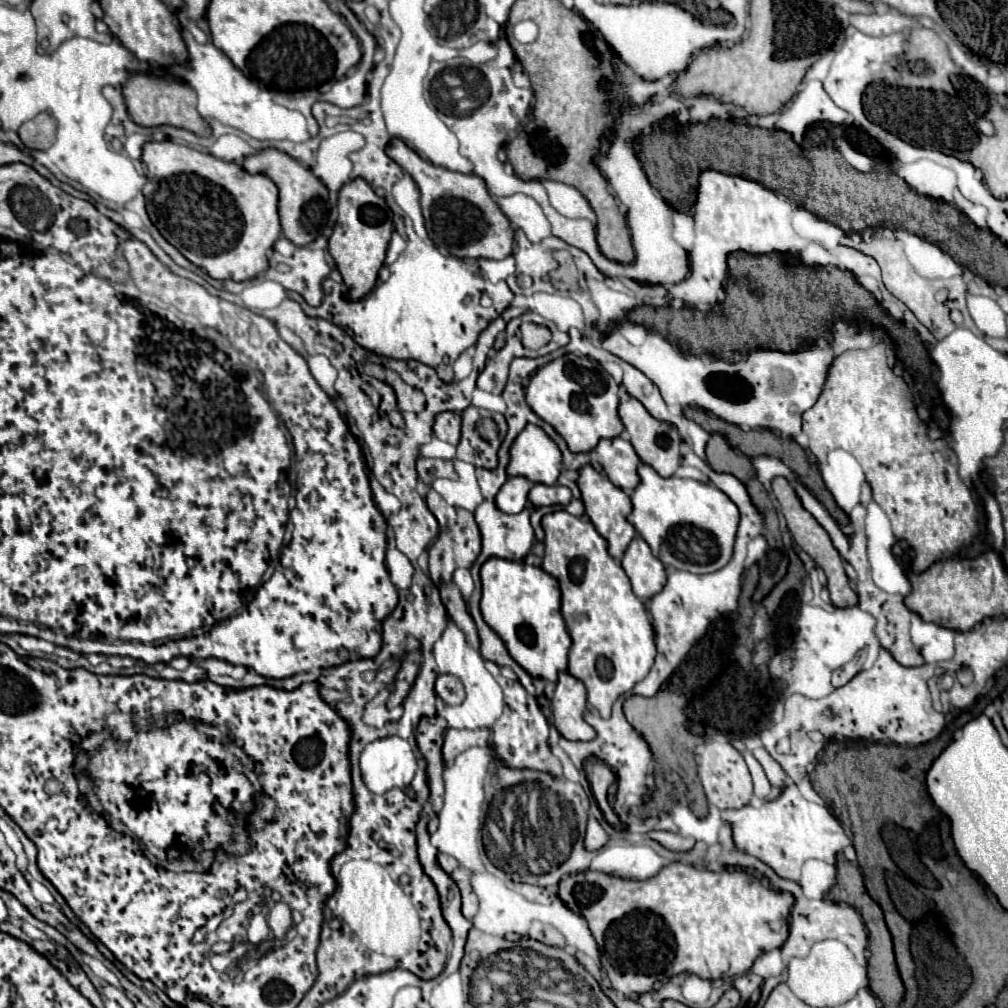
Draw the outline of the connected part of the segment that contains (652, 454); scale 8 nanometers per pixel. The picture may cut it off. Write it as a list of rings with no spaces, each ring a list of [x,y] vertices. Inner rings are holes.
[[[629,398],[627,402],[619,404],[619,418],[621,418],[625,430],[629,432],[631,444],[633,444],[635,452],[639,454],[639,458],[645,464],[653,466],[659,476],[663,476],[663,478],[673,476],[675,470],[679,468],[679,462],[681,462],[681,442],[683,442],[683,438],[679,436],[679,430],[673,424],[669,424],[669,422],[653,418],[645,410],[645,406],[639,400],[635,400],[635,398]]]

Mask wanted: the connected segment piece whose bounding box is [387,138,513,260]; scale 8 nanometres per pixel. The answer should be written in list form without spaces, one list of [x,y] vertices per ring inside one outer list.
[[[391,140],[387,156],[395,160],[419,186],[421,208],[429,238],[459,258],[493,258],[501,260],[513,252],[513,228],[505,214],[493,202],[485,182],[475,174],[459,174],[423,160],[403,140]]]

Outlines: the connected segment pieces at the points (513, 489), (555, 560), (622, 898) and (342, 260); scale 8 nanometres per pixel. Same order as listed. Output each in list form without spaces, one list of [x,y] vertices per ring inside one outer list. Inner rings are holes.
[[[511,476],[507,482],[501,486],[495,504],[499,510],[505,514],[517,514],[525,508],[527,504],[527,494],[531,490],[531,482],[523,476]]]
[[[565,510],[549,512],[543,516],[543,530],[545,530],[545,556],[543,556],[543,570],[559,580],[561,586],[561,614],[565,618],[567,630],[571,634],[571,650],[569,650],[569,674],[581,680],[587,688],[587,704],[599,712],[601,718],[611,716],[613,702],[629,692],[637,682],[641,682],[655,660],[655,642],[653,642],[653,628],[649,616],[645,612],[643,602],[633,594],[629,578],[625,570],[609,556],[607,540],[595,530],[595,526],[585,520],[577,518]]]
[[[671,862],[647,880],[627,880],[595,870],[571,874],[559,882],[559,898],[589,922],[601,950],[605,976],[617,992],[623,992],[633,1000],[643,992],[651,992],[653,984],[663,982],[665,976],[681,972],[691,972],[709,980],[749,972],[757,956],[783,946],[789,930],[787,916],[795,904],[795,898],[789,892],[767,888],[751,870],[733,868],[711,872],[697,870],[683,862]],[[777,916],[783,918],[783,926],[779,932],[771,932],[767,922],[777,920]]]
[[[361,178],[347,182],[339,190],[337,210],[339,210],[339,218],[337,218],[335,234],[331,234],[329,238],[329,254],[333,256],[343,276],[343,282],[349,288],[347,296],[363,298],[375,286],[379,268],[383,266],[387,244],[393,232],[393,212],[387,206],[385,198],[377,196],[373,188]]]

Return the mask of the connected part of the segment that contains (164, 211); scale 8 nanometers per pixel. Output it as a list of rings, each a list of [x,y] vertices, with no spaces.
[[[171,140],[145,142],[143,164],[147,168],[147,184],[143,188],[147,214],[161,236],[173,244],[187,260],[207,270],[217,280],[249,280],[267,270],[267,252],[281,234],[277,212],[277,186],[265,174],[249,174],[235,162],[219,160],[211,154],[193,150]]]

